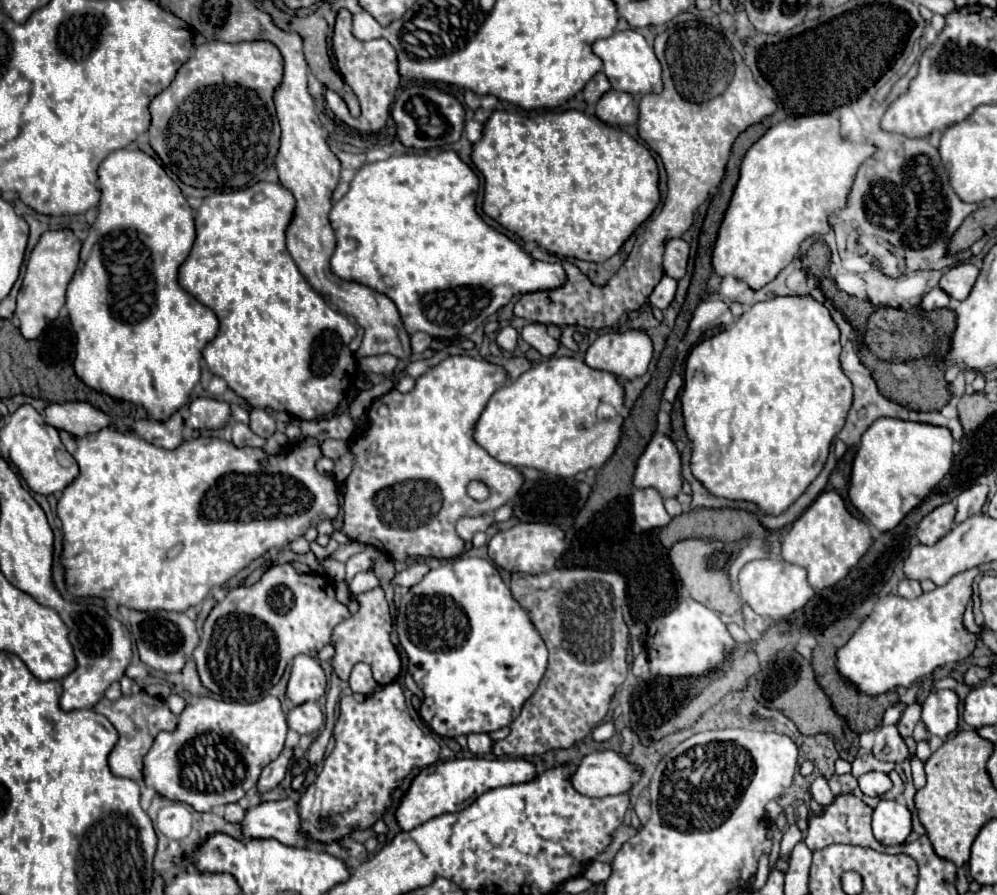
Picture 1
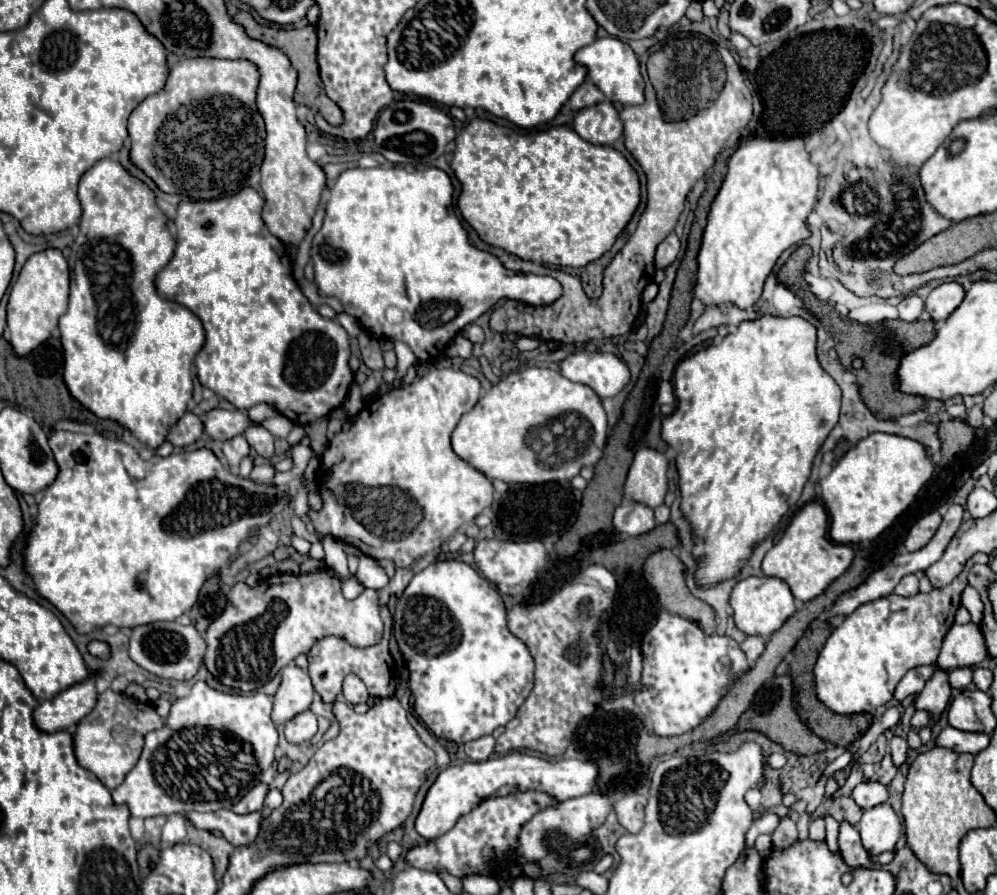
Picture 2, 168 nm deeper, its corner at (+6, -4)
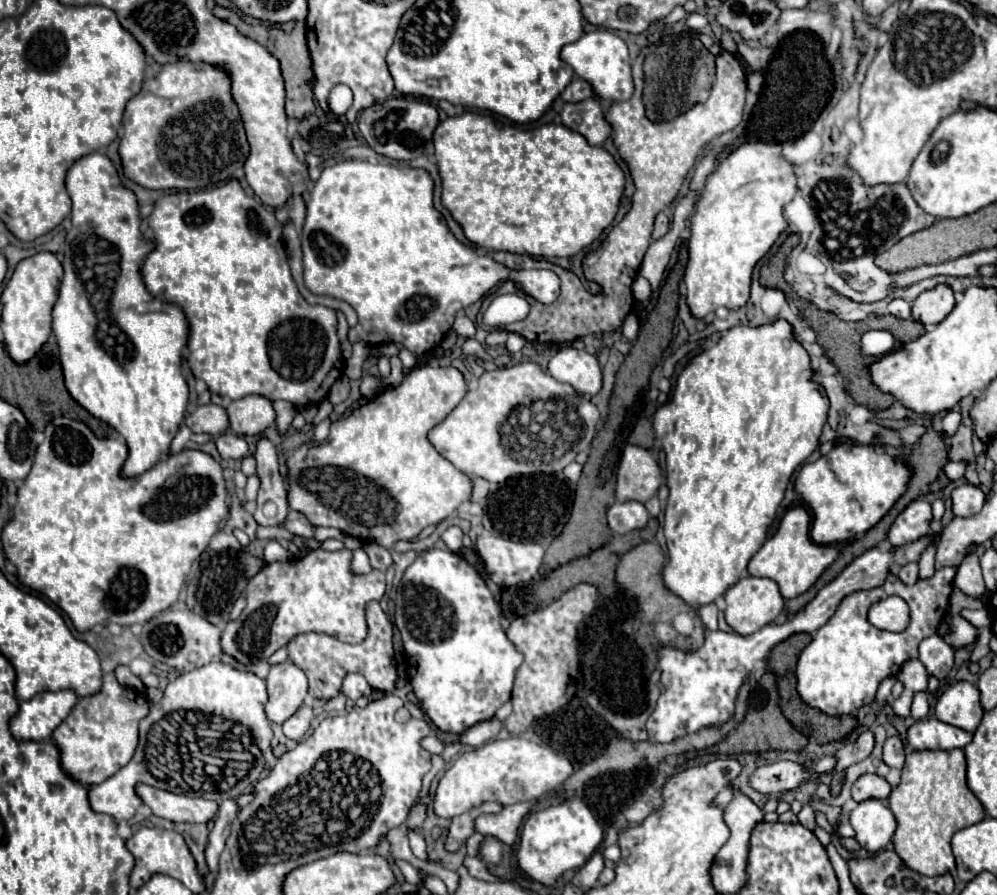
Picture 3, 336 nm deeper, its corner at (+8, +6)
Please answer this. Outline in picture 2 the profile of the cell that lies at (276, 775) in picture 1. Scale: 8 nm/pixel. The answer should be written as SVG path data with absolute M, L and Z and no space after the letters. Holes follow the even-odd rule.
M258 784L254 786L234 808L232 812L236 814L246 814L246 812L256 812L256 810L262 810L262 804L264 804L264 796L266 796L266 784Z

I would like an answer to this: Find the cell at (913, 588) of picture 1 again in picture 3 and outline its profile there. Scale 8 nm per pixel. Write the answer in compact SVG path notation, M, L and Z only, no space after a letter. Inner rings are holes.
M910 562L910 564L902 566L902 568L898 570L898 578L900 578L904 584L908 584L908 586L916 584L916 582L918 582L918 564L916 564L916 562Z

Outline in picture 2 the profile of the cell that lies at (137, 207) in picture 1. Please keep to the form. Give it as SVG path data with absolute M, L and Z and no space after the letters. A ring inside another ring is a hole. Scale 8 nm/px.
M104 158L98 164L94 164L88 172L82 174L80 184L78 184L78 198L80 198L80 206L82 206L82 218L80 218L80 234L76 238L74 250L70 254L70 270L72 270L72 280L70 280L70 302L68 302L68 312L60 318L60 340L62 340L62 348L64 348L64 382L70 390L70 394L92 414L96 414L102 420L114 420L120 426L128 428L132 432L132 436L146 448L156 450L162 446L162 442L166 440L168 430L184 416L188 400L192 398L192 360L198 354L198 350L204 344L204 328L202 322L198 320L198 316L194 316L188 308L180 306L178 302L172 300L164 300L158 296L156 286L154 286L154 278L156 274L170 262L172 254L174 254L174 238L166 228L166 218L164 214L156 208L156 200L154 194L150 192L150 188L146 188L144 182L132 178L120 162Z

